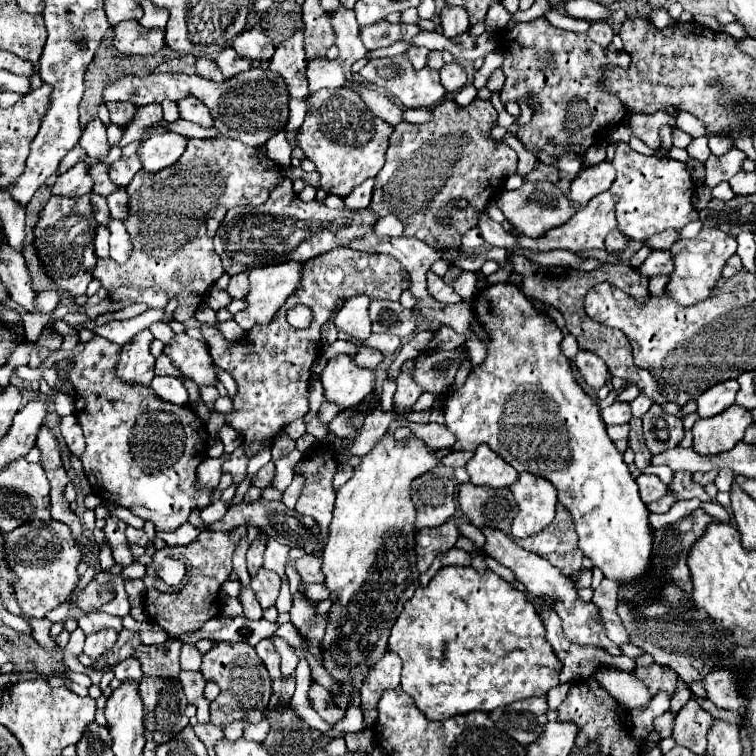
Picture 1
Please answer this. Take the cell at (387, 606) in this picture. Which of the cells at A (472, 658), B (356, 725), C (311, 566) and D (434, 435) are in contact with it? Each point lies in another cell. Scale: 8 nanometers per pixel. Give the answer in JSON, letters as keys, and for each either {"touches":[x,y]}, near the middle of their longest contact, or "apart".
{"A":{"touches":[398,615]},"B":{"touches":[352,695]},"C":{"touches":[321,570]},"D":{"touches":[423,440]}}

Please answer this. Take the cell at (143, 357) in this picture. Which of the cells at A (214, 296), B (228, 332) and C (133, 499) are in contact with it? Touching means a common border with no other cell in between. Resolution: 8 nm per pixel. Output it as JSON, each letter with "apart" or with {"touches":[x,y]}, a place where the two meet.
{"A":"apart","B":"apart","C":{"touches":[121,378]}}

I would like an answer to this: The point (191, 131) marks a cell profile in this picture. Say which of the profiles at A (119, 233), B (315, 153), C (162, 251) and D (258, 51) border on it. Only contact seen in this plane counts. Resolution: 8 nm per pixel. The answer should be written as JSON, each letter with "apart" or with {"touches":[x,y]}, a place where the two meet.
{"A":"apart","B":"apart","C":{"touches":[197,138]},"D":"apart"}

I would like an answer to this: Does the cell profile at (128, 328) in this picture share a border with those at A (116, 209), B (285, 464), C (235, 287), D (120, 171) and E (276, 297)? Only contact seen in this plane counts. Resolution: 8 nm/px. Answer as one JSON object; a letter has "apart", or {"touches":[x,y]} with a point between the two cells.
{"A":"apart","B":"apart","C":"apart","D":"apart","E":"apart"}

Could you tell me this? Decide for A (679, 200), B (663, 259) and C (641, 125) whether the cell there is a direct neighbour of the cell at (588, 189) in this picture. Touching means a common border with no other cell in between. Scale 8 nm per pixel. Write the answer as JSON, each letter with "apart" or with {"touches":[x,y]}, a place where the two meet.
{"A":{"touches":[615,174]},"B":"apart","C":"apart"}

